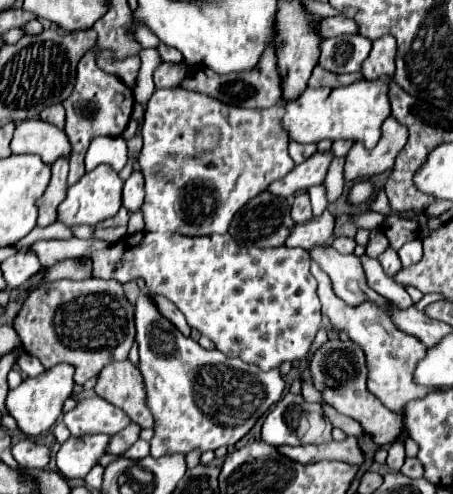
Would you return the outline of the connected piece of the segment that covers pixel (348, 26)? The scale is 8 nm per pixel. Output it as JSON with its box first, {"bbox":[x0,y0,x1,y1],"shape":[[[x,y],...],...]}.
{"bbox":[318,17,358,37],"shape":[[[326,17],[320,25],[318,25],[318,31],[322,37],[338,37],[338,35],[358,35],[358,25],[356,21],[352,21],[350,17]]]}

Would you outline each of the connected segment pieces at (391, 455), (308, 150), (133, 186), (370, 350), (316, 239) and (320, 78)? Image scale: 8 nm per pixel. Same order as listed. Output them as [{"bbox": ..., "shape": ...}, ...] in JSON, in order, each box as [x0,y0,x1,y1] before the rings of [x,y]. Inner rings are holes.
[{"bbox":[386,443,404,471],"shape":[[[392,443],[388,449],[388,459],[386,465],[390,467],[390,471],[400,471],[402,463],[404,463],[404,445],[402,443]]]},{"bbox":[288,141,316,165],"shape":[[[290,141],[288,153],[294,159],[294,163],[298,165],[298,163],[304,163],[308,157],[312,157],[316,153],[316,145],[300,145],[296,141]]]},{"bbox":[122,171,144,213],"shape":[[[134,171],[130,179],[124,183],[124,193],[122,193],[122,205],[134,213],[140,211],[140,205],[144,203],[144,177],[142,173]]]},{"bbox":[310,262,432,415],"shape":[[[311,262],[310,271],[314,275],[314,279],[318,281],[318,293],[320,301],[322,301],[322,313],[330,319],[332,329],[336,331],[346,331],[350,335],[350,339],[354,343],[358,343],[364,353],[366,353],[366,363],[368,363],[368,389],[390,409],[402,415],[402,407],[414,399],[414,397],[424,397],[424,393],[430,393],[432,389],[420,387],[412,381],[412,371],[416,367],[416,363],[424,357],[426,347],[416,341],[416,337],[400,333],[390,317],[386,315],[386,311],[378,305],[372,303],[364,303],[360,307],[348,307],[342,299],[338,299],[332,291],[330,279],[328,275],[316,265],[316,262]]]},{"bbox":[284,211,334,251],"shape":[[[324,211],[322,217],[314,217],[308,223],[300,223],[292,227],[292,233],[288,235],[288,241],[284,245],[288,247],[300,247],[304,251],[310,251],[314,247],[322,247],[330,241],[334,229],[334,217]]]},{"bbox":[308,65,364,89],"shape":[[[320,65],[314,67],[312,71],[312,77],[308,81],[308,87],[312,89],[318,89],[318,87],[342,87],[342,85],[350,85],[350,83],[356,83],[364,79],[362,73],[348,73],[348,75],[336,75],[336,73],[330,73],[330,71],[324,71]]]}]

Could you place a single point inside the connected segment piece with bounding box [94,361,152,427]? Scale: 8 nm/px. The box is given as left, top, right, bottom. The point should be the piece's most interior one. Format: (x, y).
(120, 383)

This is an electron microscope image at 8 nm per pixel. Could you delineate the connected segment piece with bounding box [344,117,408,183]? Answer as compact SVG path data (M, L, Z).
M388 117L382 125L382 137L374 149L366 149L360 143L354 143L346 155L344 181L354 183L358 179L370 179L394 167L396 155L402 151L408 139L408 129Z

